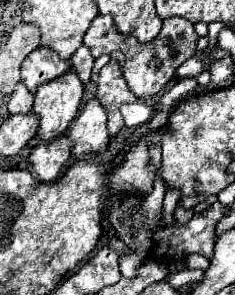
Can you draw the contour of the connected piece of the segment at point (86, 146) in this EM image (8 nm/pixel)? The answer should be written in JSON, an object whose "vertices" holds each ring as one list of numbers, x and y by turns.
{"vertices":[[89,100,85,108,79,112,75,118,73,126,69,128,69,138,75,142,73,146,73,156,83,158,83,156,95,156,101,154,107,148,109,142,109,132,107,132,107,114,97,104,97,100]]}

